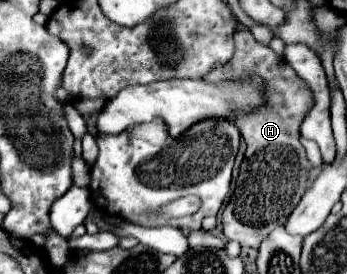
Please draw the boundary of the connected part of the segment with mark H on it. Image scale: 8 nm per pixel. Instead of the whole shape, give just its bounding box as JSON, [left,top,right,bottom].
[205,30,313,248]

